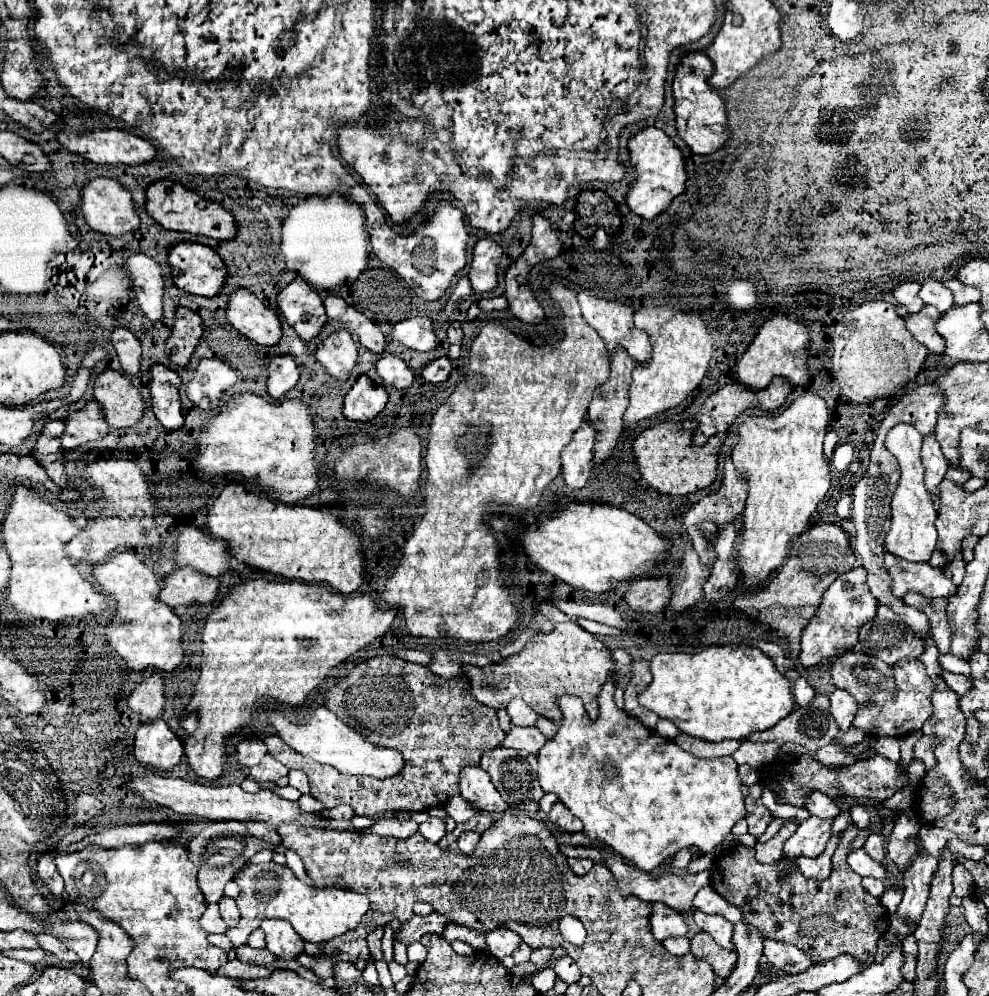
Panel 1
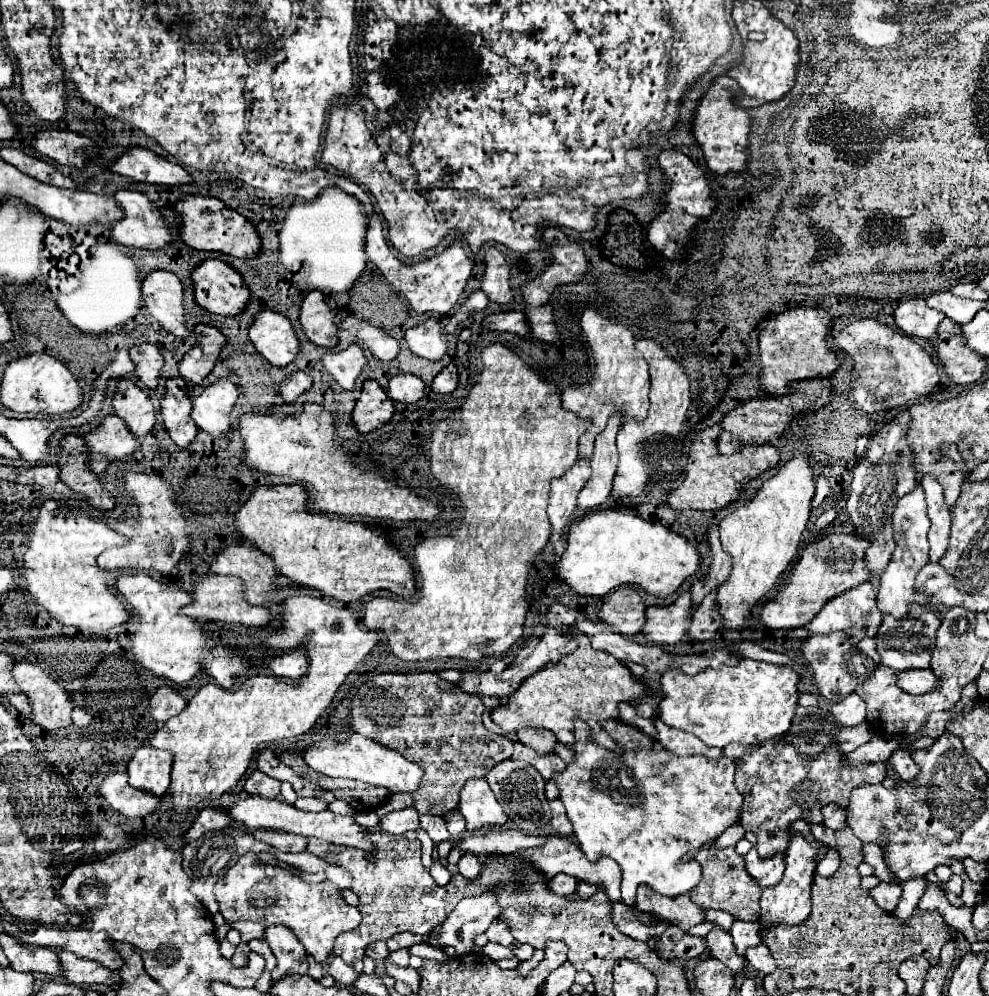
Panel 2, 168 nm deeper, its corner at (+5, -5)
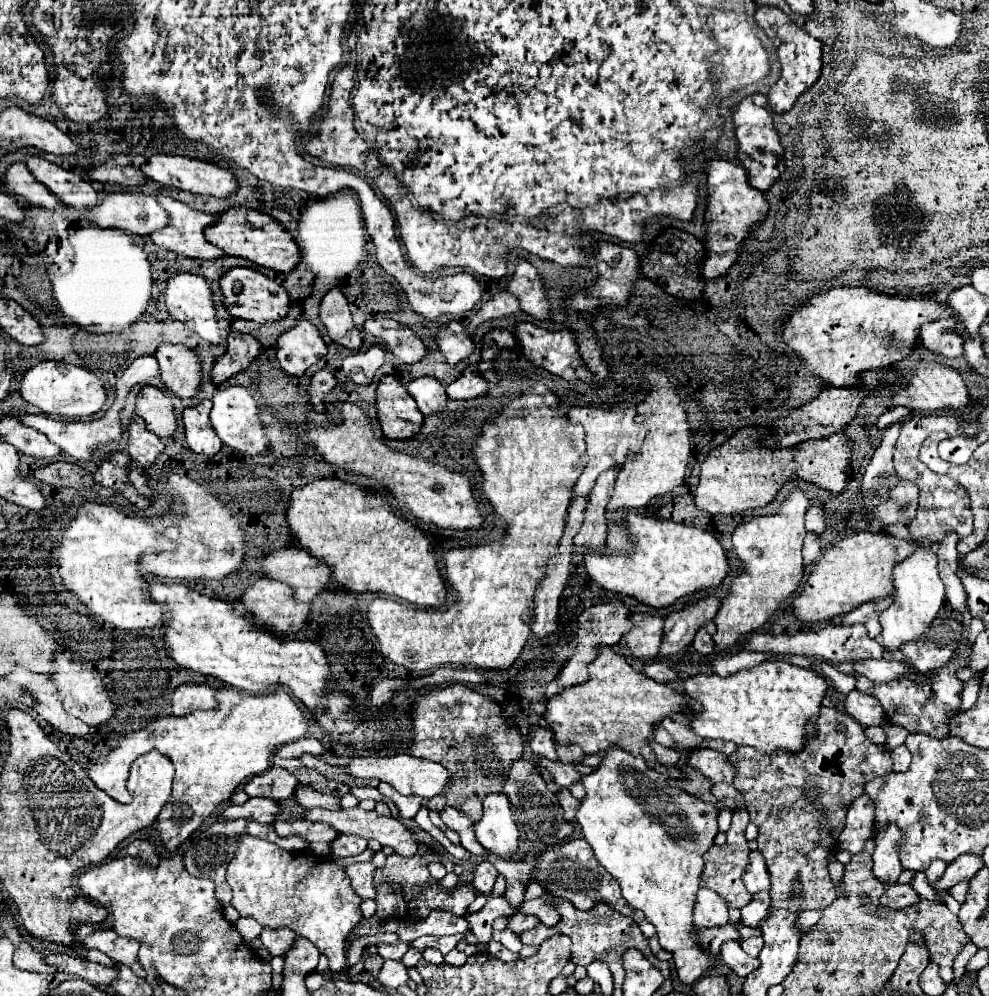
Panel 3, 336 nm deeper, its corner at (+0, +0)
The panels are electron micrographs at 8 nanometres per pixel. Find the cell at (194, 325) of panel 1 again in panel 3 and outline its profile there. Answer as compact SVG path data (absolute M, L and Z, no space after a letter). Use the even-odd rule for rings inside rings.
M230 333L228 335L228 347L226 353L214 359L210 377L212 383L220 385L222 381L226 381L228 377L236 375L238 371L246 369L248 363L262 351L262 345L252 337L252 335L244 335L244 333Z

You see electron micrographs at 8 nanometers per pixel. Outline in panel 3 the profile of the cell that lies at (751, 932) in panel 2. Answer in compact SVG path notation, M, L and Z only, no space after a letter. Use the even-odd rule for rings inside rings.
M756 893L752 897L752 901L742 909L742 923L756 929L762 919L768 915L768 909L770 909L770 895L768 893Z

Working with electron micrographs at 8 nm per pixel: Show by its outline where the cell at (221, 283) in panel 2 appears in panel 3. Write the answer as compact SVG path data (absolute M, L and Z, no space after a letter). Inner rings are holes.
M232 267L218 279L220 291L224 295L224 307L232 317L250 319L254 323L270 323L274 319L280 319L286 315L290 299L282 285L274 283L266 275L248 269L248 267Z

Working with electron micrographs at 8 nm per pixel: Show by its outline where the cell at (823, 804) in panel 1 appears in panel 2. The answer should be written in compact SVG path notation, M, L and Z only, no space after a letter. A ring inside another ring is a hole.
M829 804L823 808L823 824L831 830L843 830L847 826L847 810L841 808L841 806L835 806L835 804Z

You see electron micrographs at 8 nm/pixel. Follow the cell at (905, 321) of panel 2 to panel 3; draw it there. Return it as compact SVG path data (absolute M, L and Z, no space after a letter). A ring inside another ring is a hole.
M954 317L924 323L920 327L920 343L932 353L944 357L960 357L964 337L954 329L954 325L956 325Z

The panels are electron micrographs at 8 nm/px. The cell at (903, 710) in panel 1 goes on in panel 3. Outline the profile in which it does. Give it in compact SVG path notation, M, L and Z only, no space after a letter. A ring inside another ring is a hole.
M962 623L962 641L960 645L956 647L952 659L948 663L944 663L942 667L938 669L932 669L928 673L924 673L924 683L914 683L910 679L900 679L900 681L894 681L894 683L882 683L882 685L874 685L870 683L866 677L856 677L856 689L858 691L864 691L864 693L870 693L874 695L886 717L890 719L890 723L894 725L900 725L912 733L926 733L926 735L932 735L932 737L946 737L948 735L948 711L952 709L958 709L960 705L960 693L962 693L962 681L956 677L958 669L962 667L968 667L970 663L970 657L972 657L972 645L968 643L968 625Z

